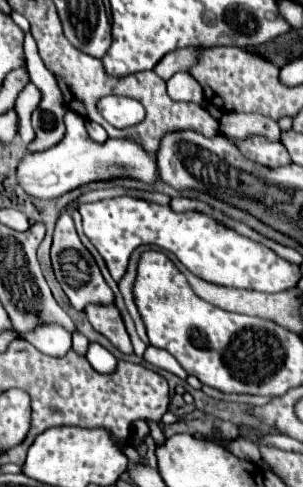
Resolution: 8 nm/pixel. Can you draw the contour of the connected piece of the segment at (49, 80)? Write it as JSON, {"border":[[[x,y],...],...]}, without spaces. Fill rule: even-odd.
{"border":[[[26,33],[26,37],[24,37],[24,53],[26,53],[26,61],[36,61],[36,85],[44,93],[38,109],[32,113],[32,125],[36,131],[36,139],[28,145],[28,149],[34,153],[34,151],[50,149],[50,147],[58,145],[58,141],[62,141],[62,137],[66,133],[64,113],[68,109],[62,99],[58,83],[40,59],[40,55],[36,51],[36,41],[30,33]]]}

